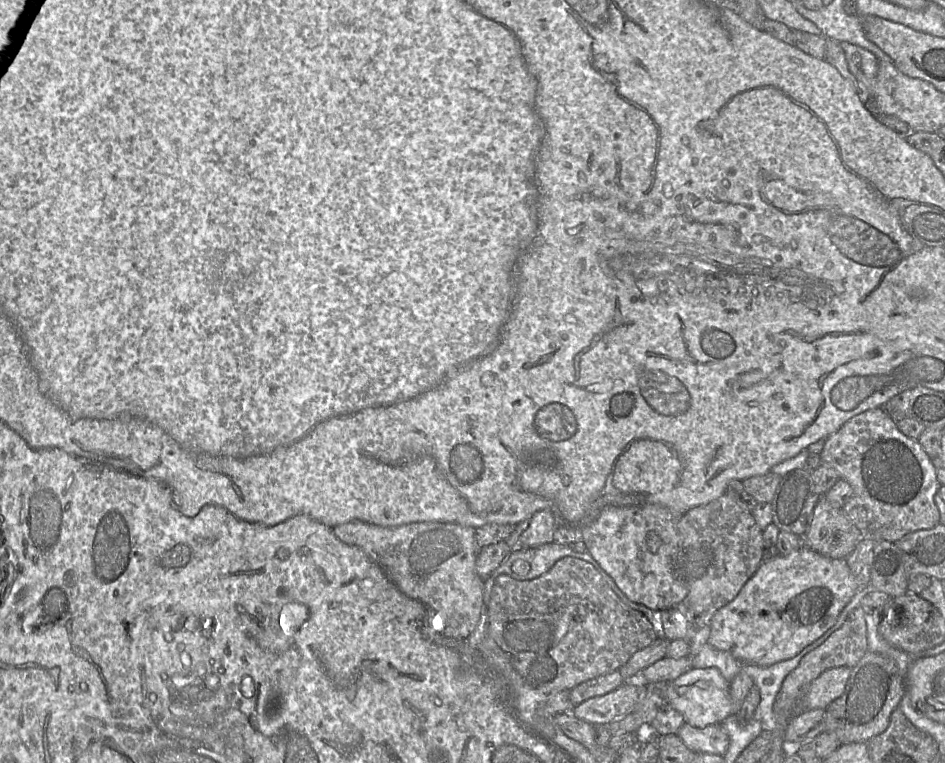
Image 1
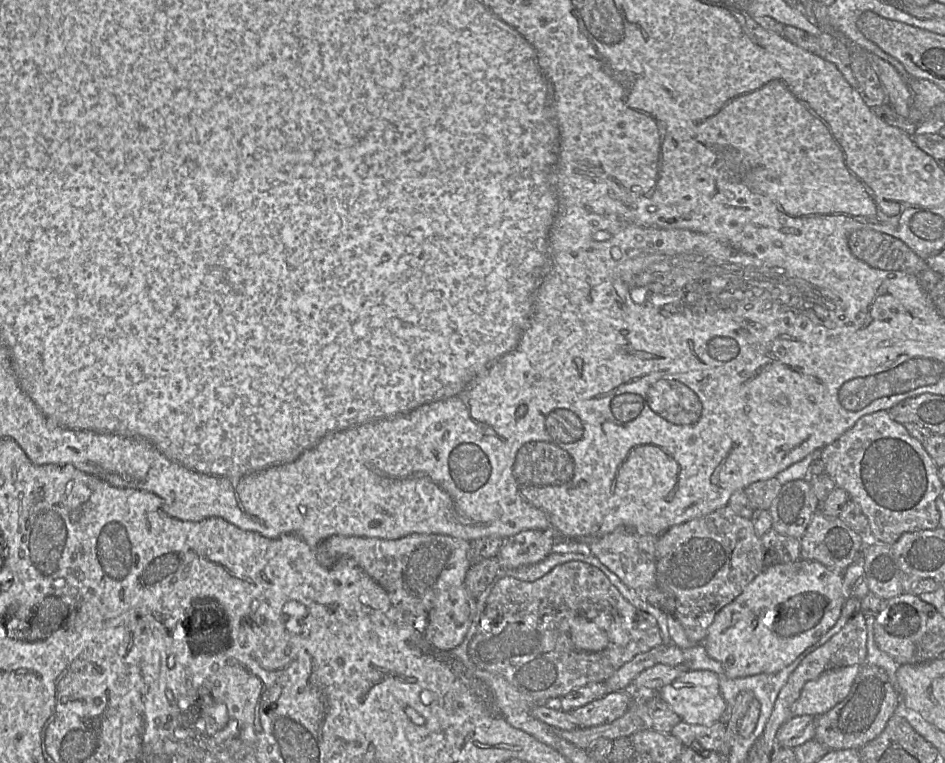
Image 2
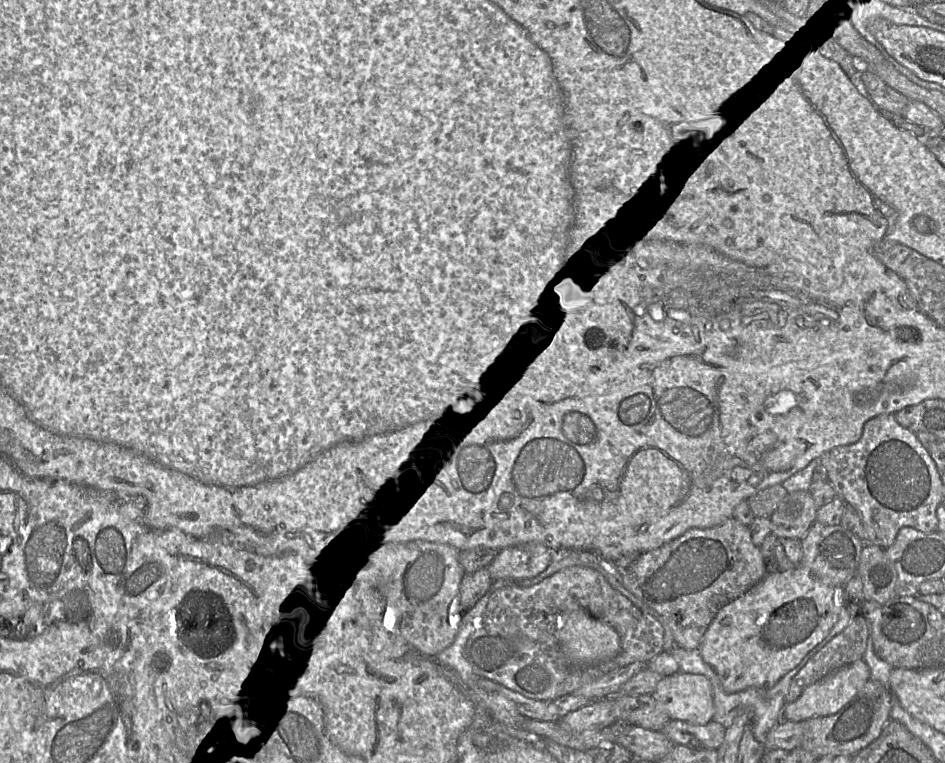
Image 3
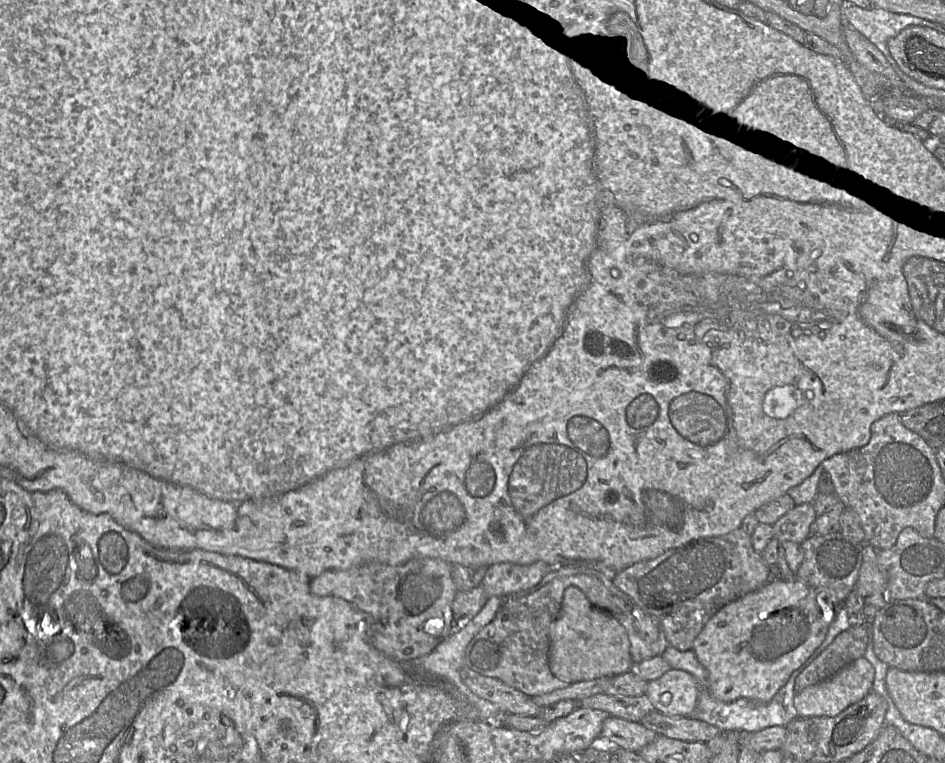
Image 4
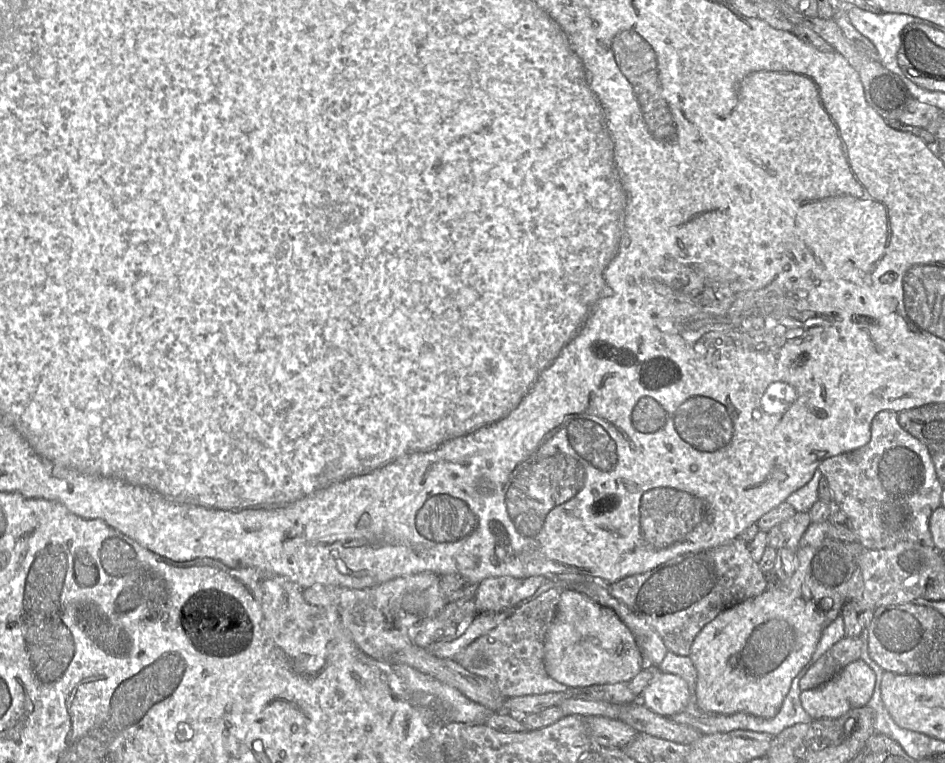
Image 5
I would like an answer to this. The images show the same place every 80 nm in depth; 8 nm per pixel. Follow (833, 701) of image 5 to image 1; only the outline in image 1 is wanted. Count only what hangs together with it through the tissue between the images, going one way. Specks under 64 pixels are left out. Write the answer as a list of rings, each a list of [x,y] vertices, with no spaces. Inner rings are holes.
[[[837,667],[824,671],[815,679],[803,699],[803,710],[826,709],[844,691],[851,674],[849,667]]]

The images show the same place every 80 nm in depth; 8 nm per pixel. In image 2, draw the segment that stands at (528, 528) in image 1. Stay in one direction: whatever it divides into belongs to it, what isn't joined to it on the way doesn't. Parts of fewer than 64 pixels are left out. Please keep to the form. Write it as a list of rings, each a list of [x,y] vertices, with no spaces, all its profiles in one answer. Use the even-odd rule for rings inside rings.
[[[525,530],[504,539],[496,558],[505,569],[534,565],[551,553],[556,540],[549,531]]]

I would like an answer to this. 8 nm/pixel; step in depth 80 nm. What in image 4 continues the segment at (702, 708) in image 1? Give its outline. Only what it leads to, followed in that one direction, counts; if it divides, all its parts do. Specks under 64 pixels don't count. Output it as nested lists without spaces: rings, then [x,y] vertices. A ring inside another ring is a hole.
[[[670,669],[651,681],[645,692],[654,710],[666,716],[692,717],[700,691],[697,680],[688,672]]]

